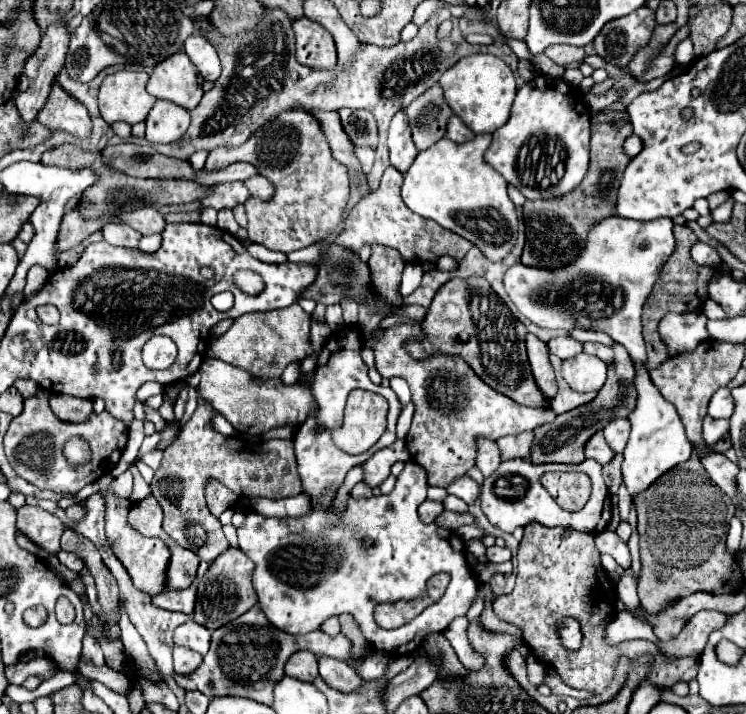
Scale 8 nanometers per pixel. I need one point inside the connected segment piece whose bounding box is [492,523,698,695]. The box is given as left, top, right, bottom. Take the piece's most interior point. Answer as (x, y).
(560, 575)

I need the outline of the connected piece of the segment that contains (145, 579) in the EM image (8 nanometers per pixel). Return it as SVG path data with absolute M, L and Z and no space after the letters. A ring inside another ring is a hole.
M110 473L102 475L98 479L100 491L106 493L106 537L108 537L108 543L112 547L112 551L116 553L116 557L120 557L122 565L128 569L134 585L148 595L158 595L164 591L164 581L166 581L164 571L166 571L166 565L170 559L170 551L166 549L166 545L162 541L154 541L150 537L144 537L134 527L130 527L130 523L126 521L126 515L128 515L128 509L132 503L130 503L130 499L118 499L118 497L108 493L108 483L112 479L114 477Z

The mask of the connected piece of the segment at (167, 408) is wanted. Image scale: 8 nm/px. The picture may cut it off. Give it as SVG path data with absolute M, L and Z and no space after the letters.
M164 391L164 401L162 401L158 413L166 419L166 423L172 423L174 421L174 401L168 397L166 391Z

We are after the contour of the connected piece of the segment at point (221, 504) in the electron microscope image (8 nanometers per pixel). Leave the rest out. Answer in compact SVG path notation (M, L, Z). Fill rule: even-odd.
M210 481L206 487L206 503L212 515L220 517L226 509L234 507L238 503L238 495L234 491L230 491L228 487L224 487L218 481Z

